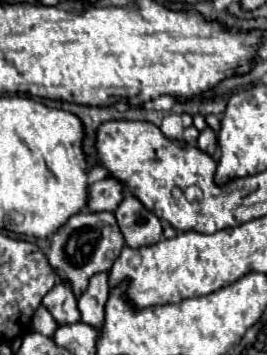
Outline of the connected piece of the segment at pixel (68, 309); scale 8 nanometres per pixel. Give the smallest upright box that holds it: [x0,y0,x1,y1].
[48,280,80,322]

